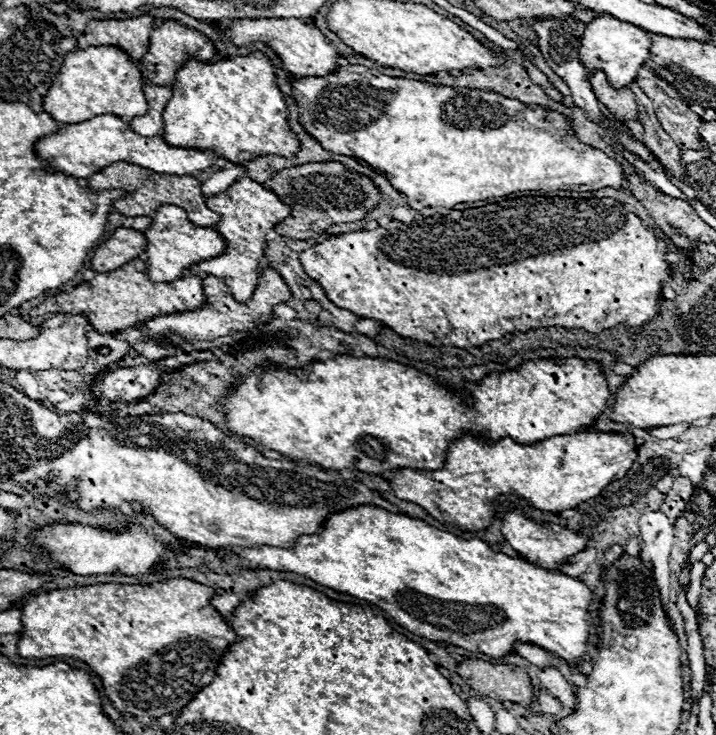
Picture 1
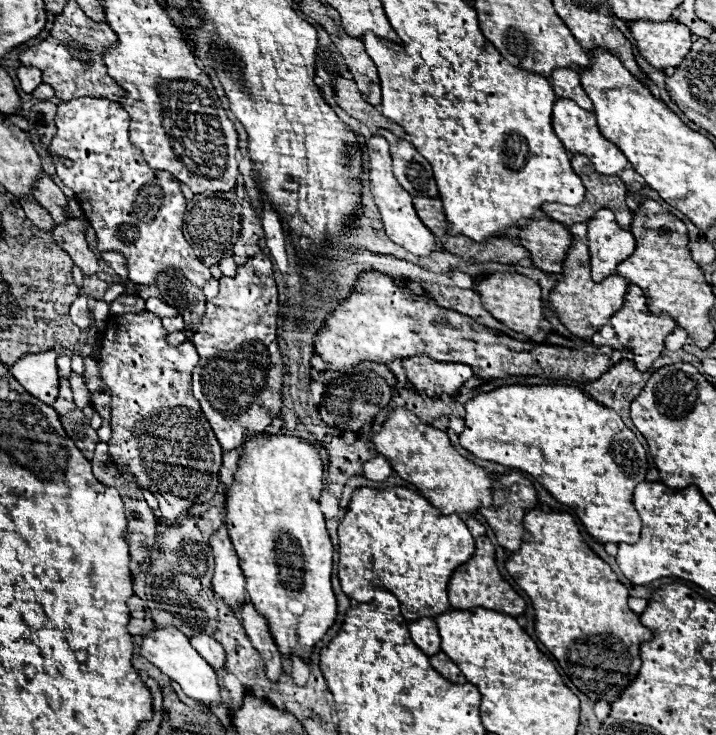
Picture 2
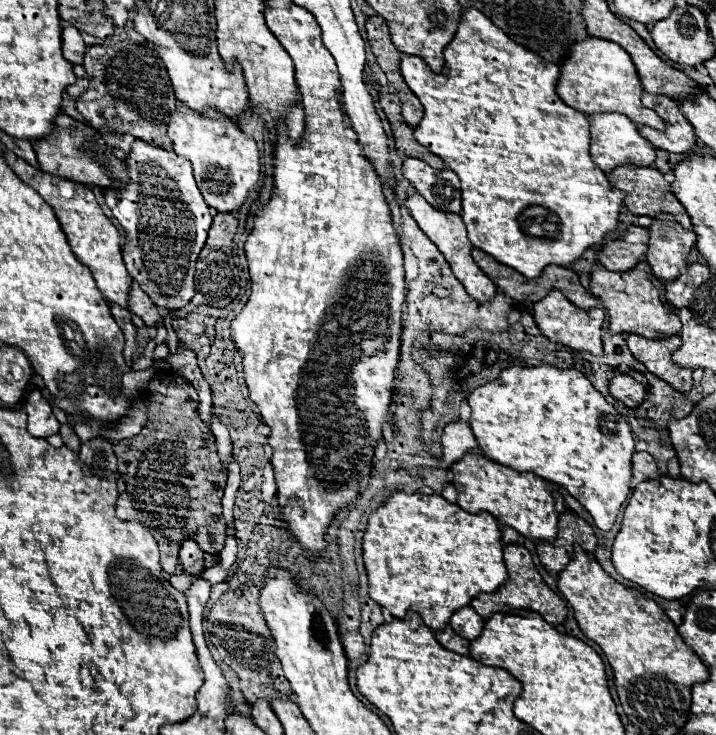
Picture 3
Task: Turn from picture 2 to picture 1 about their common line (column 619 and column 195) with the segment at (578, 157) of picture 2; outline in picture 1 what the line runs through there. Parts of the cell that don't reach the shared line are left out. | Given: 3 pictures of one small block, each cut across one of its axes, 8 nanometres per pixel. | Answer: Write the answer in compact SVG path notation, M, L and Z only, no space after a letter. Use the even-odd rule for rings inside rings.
M116 162L108 168L104 168L102 172L94 174L88 178L88 186L92 190L104 190L104 188L120 188L126 186L128 194L120 200L114 202L114 208L126 216L152 216L156 214L156 208L162 204L172 204L172 206L180 206L188 212L190 220L196 226L214 226L216 220L222 220L222 216L218 216L216 212L212 212L210 208L206 208L206 198L202 194L200 188L200 180L194 176L174 176L174 174L160 174L136 164L128 164L128 162Z

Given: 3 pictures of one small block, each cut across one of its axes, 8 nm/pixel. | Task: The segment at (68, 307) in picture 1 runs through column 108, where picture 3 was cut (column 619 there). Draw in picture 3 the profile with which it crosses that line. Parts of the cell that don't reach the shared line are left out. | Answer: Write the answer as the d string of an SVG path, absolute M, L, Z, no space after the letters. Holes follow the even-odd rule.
M640 262L636 268L628 272L608 272L608 270L594 270L590 274L590 292L600 298L606 314L608 314L608 330L614 334L620 332L634 332L646 338L666 338L676 336L682 328L674 308L668 304L666 294L662 298L662 284L660 284L648 270L646 262Z

